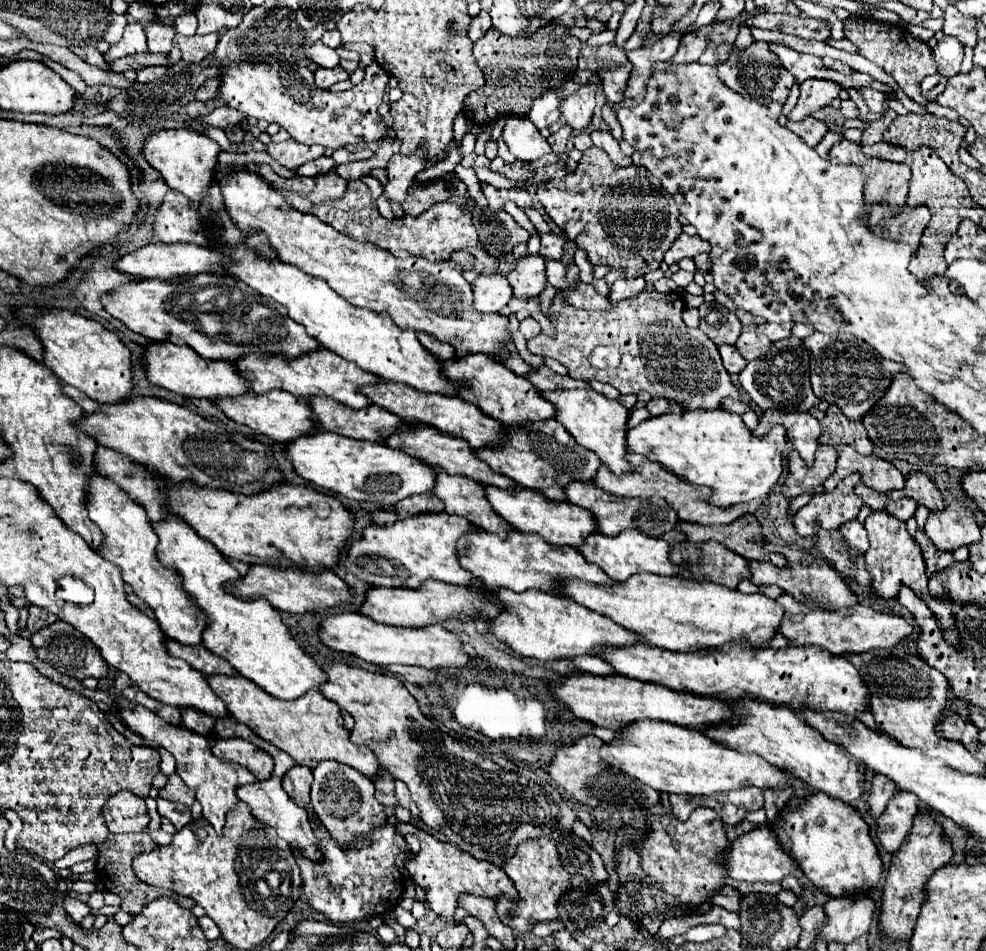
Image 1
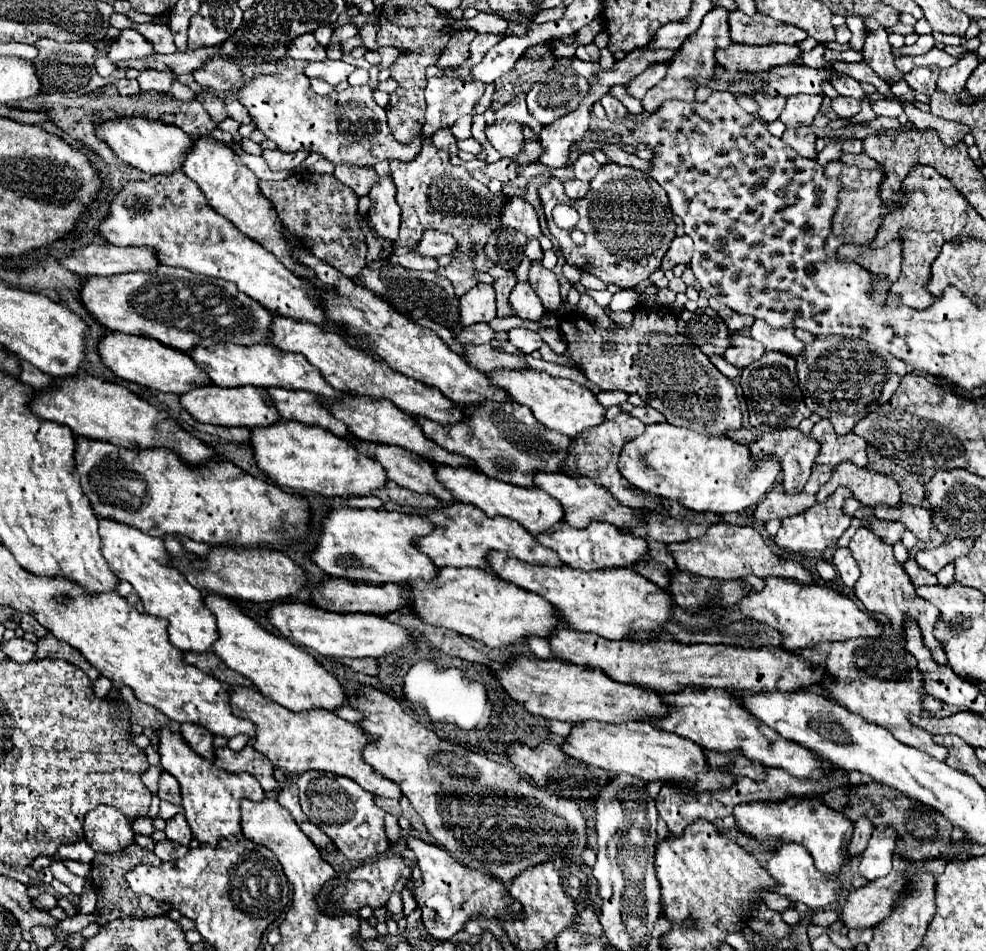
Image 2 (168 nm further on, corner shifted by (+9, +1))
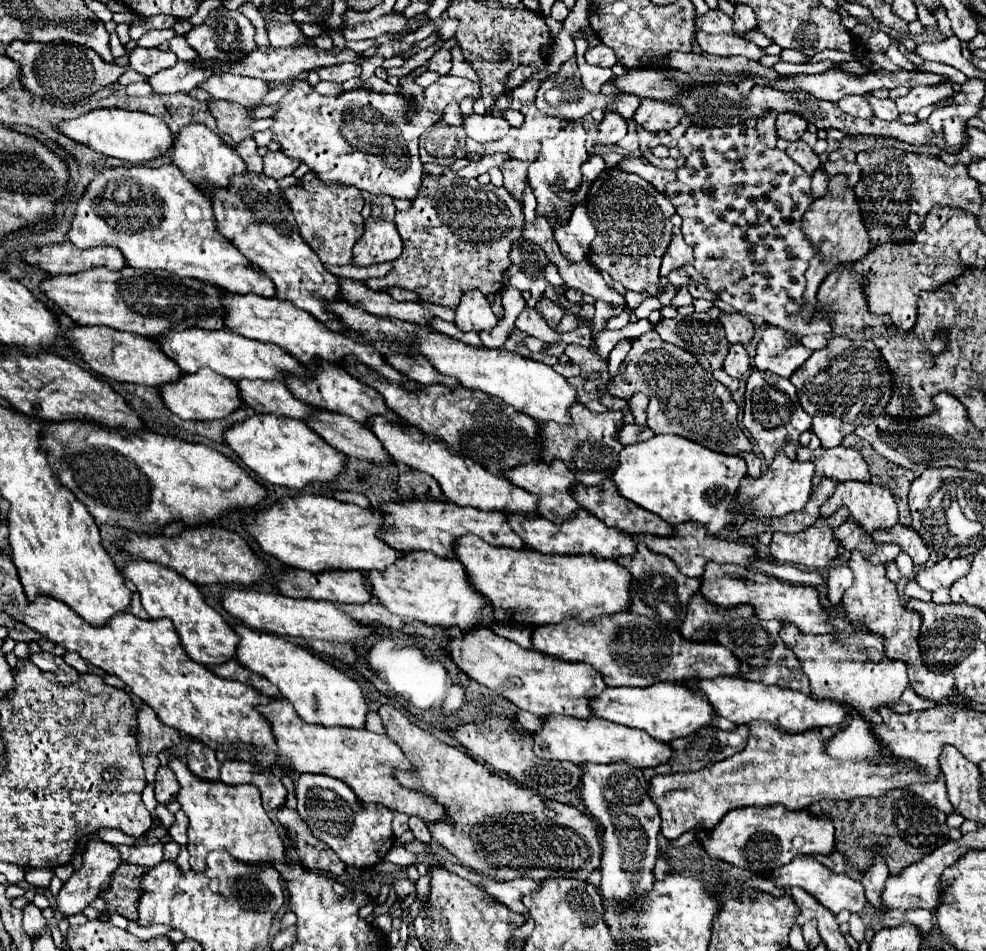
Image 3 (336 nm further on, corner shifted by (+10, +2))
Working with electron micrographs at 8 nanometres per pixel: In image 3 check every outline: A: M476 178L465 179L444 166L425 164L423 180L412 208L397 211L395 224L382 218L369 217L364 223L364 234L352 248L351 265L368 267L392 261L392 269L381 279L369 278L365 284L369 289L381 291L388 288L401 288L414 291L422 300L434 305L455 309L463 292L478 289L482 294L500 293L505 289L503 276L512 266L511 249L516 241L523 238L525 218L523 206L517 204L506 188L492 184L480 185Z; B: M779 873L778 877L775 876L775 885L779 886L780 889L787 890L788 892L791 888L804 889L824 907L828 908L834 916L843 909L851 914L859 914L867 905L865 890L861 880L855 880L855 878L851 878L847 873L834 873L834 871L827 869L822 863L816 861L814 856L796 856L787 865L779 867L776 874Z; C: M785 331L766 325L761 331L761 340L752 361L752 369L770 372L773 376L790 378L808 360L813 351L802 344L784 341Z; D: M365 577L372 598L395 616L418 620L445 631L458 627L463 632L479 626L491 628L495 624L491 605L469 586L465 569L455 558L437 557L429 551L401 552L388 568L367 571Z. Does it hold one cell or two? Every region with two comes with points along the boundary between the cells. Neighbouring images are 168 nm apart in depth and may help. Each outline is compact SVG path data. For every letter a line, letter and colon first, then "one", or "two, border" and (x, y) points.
A: two, border (395, 224), (394, 226), (402, 242), (402, 249), (400, 256), (392, 261)
B: one
C: one
D: one

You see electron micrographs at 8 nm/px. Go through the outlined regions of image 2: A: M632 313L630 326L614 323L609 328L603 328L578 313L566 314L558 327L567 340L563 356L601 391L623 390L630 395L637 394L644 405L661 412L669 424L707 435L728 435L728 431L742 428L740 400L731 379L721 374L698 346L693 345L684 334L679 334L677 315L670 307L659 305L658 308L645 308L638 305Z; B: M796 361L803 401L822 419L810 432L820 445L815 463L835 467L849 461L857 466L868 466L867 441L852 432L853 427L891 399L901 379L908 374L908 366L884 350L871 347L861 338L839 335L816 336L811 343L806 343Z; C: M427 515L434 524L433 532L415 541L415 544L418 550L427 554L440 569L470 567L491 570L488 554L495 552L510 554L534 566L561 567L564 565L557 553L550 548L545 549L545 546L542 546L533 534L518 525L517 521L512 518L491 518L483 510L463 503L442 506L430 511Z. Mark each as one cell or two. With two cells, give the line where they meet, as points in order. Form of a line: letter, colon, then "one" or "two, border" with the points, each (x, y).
A: one
B: two, border (821, 418), (826, 417), (834, 430), (839, 434), (851, 431)
C: one

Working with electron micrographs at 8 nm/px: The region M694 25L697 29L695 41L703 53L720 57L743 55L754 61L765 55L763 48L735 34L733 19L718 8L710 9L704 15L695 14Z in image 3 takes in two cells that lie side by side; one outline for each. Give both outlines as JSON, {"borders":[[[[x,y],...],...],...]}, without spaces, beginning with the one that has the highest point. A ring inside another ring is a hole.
{"borders":[[[[710,9],[704,15],[695,14],[694,25],[706,33],[733,33],[733,19],[720,9]]],[[[697,30],[696,43],[700,46],[703,53],[717,55],[720,57],[730,57],[730,55],[747,57],[754,61],[760,60],[765,55],[763,48],[758,47],[752,41],[743,39],[743,36],[733,33],[706,33]]]]}

